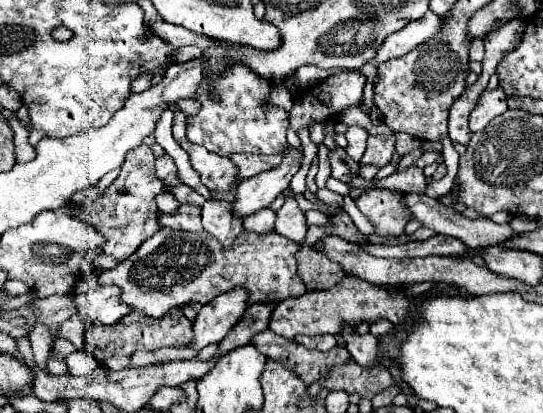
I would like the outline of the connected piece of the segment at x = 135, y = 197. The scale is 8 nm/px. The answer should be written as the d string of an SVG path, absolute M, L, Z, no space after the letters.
M142 143L140 147L128 151L126 161L120 169L118 179L104 191L100 199L96 199L88 209L78 207L72 211L74 217L92 225L106 241L96 249L98 255L110 255L118 261L128 259L148 237L160 231L158 223L158 207L154 197L160 193L170 191L164 181L160 181L154 173L154 153L152 149Z

